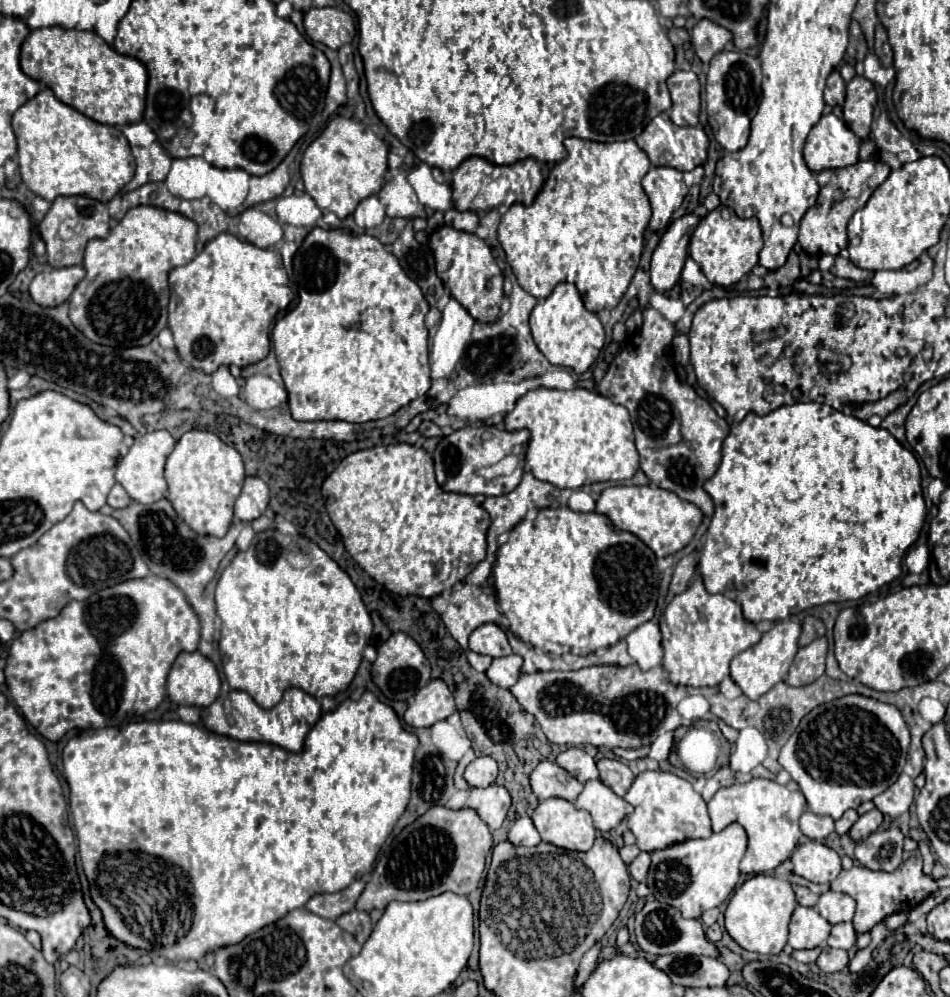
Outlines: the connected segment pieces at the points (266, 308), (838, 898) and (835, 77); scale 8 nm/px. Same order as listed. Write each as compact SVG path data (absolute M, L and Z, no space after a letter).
M219 234L205 244L205 250L195 256L189 264L173 268L169 274L171 282L171 302L169 302L169 328L175 336L175 346L191 368L201 368L213 374L219 366L239 366L245 368L253 362L263 360L269 354L269 326L275 316L289 306L293 292L289 288L289 278L283 268L279 254L273 250L257 248L249 242L239 240L233 234Z
M827 890L825 894L821 894L821 898L815 904L815 910L829 920L831 924L839 924L839 922L847 922L853 918L855 914L855 900L843 892L833 892Z
M835 68L827 76L827 86L825 86L825 102L829 106L843 106L845 102L845 80L839 74L839 68Z

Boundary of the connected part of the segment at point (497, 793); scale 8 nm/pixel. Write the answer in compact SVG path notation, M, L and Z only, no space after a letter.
M491 784L487 788L471 788L465 806L473 808L491 830L497 830L507 818L511 806L511 794L505 786L499 784Z

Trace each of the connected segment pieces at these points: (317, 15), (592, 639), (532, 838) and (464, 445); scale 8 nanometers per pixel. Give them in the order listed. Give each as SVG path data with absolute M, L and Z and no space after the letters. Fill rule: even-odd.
M311 8L303 18L305 32L313 42L321 42L333 50L355 38L355 22L351 14L339 8Z
M567 506L541 508L533 522L521 520L511 530L509 540L497 550L493 576L500 611L509 620L509 630L519 634L523 642L557 656L569 652L585 656L597 648L613 646L633 628L653 618L657 606L657 576L661 576L655 564L657 558L635 534L615 530L607 520L603 514L573 512Z
M521 816L515 820L509 830L509 842L515 846L537 846L541 842L541 836L529 816Z
M465 426L461 430L453 432L451 436L445 436L437 444L437 448L433 452L437 482L447 492L461 492L461 494L471 494L471 496L473 494L499 496L499 494L511 492L521 482L521 476L523 476L523 458L525 458L527 442L529 442L529 430L507 432L507 430L501 430L497 426L479 426L479 428ZM507 454L515 454L521 460L521 466L517 466L517 470L511 476L499 476L493 480L485 480L479 474L475 474L475 470L479 470L483 466L491 466Z

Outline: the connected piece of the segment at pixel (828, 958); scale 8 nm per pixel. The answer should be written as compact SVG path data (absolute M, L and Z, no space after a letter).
M825 946L815 962L819 966L819 970L823 972L839 972L843 968L847 968L849 964L849 958L847 958L847 952L845 950L837 950L837 948L829 948Z

